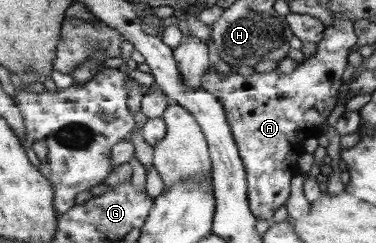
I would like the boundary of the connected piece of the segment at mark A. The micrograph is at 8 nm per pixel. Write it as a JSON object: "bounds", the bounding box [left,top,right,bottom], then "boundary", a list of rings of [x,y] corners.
{"bounds":[201,16,357,221],"boundary":[[[333,16],[333,19],[332,26],[325,28],[325,35],[317,43],[316,53],[306,58],[303,63],[299,63],[295,71],[290,74],[280,74],[274,70],[268,73],[254,71],[248,76],[232,72],[228,77],[221,77],[219,70],[211,66],[201,82],[201,87],[223,104],[229,128],[244,164],[249,207],[256,218],[271,221],[274,212],[286,203],[290,196],[290,180],[298,172],[297,160],[300,158],[300,154],[293,152],[303,152],[303,141],[306,138],[318,137],[322,134],[319,124],[327,120],[337,104],[340,85],[344,84],[341,76],[346,70],[347,56],[352,46],[356,45],[357,37],[354,24],[350,20],[336,16]]]}

